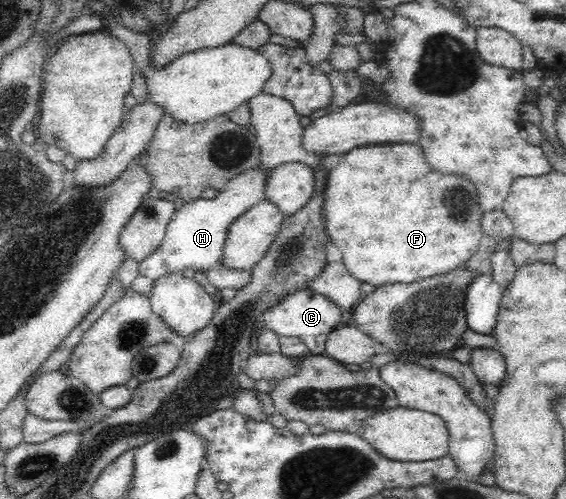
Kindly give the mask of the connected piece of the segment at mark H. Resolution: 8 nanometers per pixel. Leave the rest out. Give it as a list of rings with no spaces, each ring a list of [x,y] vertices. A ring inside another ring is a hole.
[[[256,166],[255,169],[231,177],[224,188],[219,190],[215,199],[209,200],[201,197],[183,204],[179,210],[173,213],[166,226],[164,241],[159,248],[139,263],[138,274],[147,276],[151,280],[157,280],[165,278],[166,275],[183,271],[184,268],[193,268],[199,273],[201,270],[207,270],[213,264],[219,263],[230,224],[263,199],[265,180],[268,174],[269,172],[266,172],[265,169],[259,169]]]

